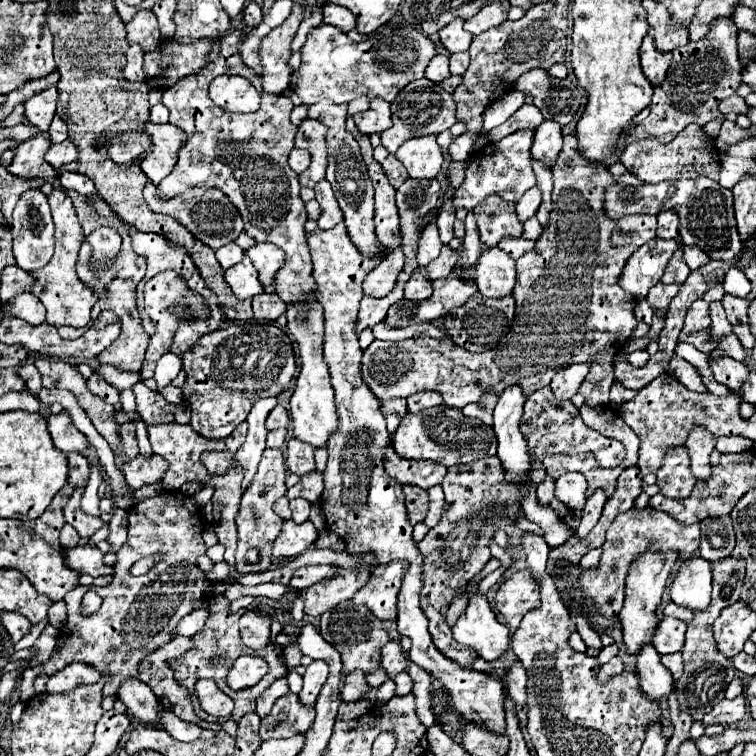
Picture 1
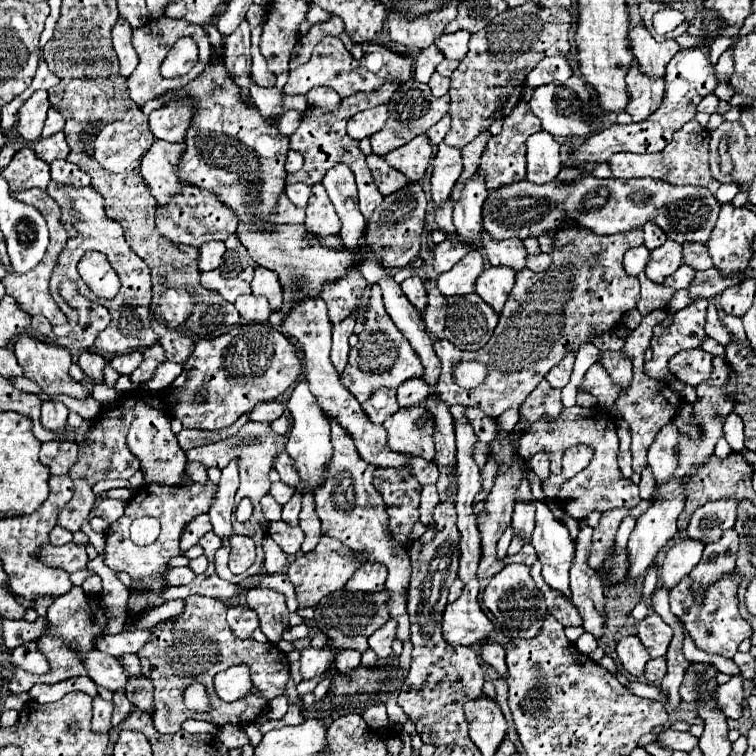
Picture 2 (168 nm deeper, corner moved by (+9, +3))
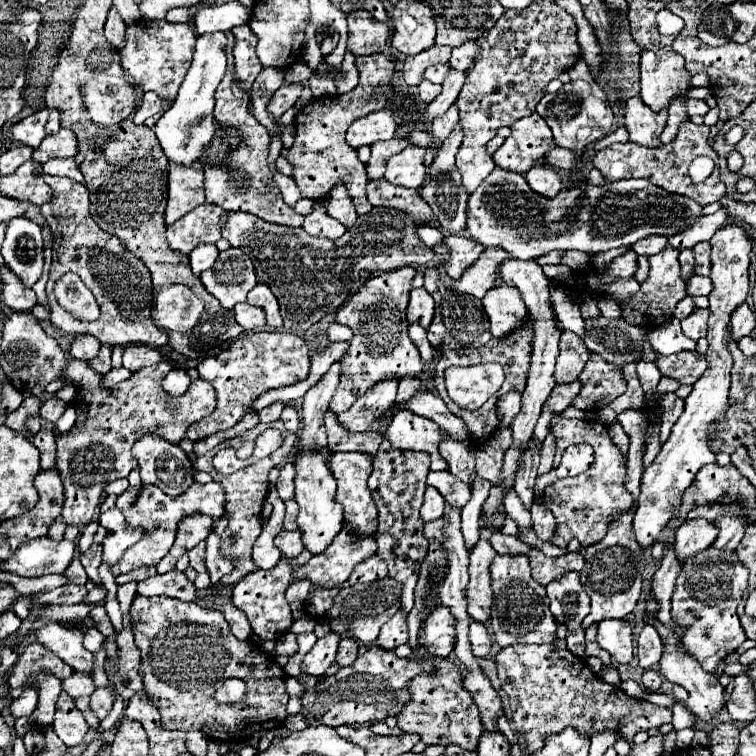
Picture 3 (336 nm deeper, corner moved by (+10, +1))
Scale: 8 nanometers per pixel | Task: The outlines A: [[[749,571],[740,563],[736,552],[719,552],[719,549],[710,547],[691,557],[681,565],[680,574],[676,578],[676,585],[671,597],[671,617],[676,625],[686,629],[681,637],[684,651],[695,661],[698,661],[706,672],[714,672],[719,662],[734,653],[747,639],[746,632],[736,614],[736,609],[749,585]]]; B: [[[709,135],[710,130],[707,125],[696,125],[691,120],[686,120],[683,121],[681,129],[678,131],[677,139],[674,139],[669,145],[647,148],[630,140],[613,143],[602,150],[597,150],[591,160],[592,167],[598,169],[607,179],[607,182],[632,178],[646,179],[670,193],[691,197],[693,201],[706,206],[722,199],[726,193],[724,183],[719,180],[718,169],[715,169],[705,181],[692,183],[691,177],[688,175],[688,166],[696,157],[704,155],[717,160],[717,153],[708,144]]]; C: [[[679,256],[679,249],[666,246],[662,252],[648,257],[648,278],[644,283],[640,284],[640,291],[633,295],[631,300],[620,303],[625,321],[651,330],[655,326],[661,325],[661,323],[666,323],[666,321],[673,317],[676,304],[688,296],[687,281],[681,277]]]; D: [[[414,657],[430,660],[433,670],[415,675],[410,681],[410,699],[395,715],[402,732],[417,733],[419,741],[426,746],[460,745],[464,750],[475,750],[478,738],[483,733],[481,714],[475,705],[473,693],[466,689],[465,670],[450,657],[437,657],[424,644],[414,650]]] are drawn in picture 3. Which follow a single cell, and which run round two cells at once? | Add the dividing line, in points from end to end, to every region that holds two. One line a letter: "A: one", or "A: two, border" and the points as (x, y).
A: one
B: one
C: one
D: one

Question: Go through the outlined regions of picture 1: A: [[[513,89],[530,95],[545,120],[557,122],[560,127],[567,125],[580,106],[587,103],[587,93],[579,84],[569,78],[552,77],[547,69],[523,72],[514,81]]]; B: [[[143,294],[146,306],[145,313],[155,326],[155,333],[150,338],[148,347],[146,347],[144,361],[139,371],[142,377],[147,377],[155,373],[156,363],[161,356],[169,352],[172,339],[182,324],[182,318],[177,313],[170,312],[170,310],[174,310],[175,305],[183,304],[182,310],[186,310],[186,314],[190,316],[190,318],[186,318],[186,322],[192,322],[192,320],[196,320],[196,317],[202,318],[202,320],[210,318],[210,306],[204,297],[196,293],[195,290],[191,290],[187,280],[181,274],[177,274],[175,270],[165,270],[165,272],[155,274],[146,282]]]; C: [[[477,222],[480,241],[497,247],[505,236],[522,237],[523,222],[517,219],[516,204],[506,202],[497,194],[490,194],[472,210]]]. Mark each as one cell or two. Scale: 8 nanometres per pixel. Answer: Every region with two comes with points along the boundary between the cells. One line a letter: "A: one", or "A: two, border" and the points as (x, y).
A: one
B: one
C: one

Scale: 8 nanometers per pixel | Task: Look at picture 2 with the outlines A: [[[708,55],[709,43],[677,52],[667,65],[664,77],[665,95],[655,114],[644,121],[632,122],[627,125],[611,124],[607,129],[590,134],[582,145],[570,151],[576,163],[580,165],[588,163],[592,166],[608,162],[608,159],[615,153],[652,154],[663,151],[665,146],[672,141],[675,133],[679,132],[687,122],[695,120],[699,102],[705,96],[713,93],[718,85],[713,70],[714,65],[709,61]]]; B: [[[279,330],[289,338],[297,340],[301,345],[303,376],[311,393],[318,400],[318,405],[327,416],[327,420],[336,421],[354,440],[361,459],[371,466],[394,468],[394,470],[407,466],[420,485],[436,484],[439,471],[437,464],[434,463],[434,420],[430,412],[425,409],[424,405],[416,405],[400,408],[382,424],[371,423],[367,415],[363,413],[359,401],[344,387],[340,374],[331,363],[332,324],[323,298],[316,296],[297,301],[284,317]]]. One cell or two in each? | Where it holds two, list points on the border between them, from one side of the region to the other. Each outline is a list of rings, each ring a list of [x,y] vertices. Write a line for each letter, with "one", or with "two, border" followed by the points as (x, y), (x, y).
A: one
B: two, border (382, 423), (387, 436), (387, 445), (392, 450), (433, 461)

